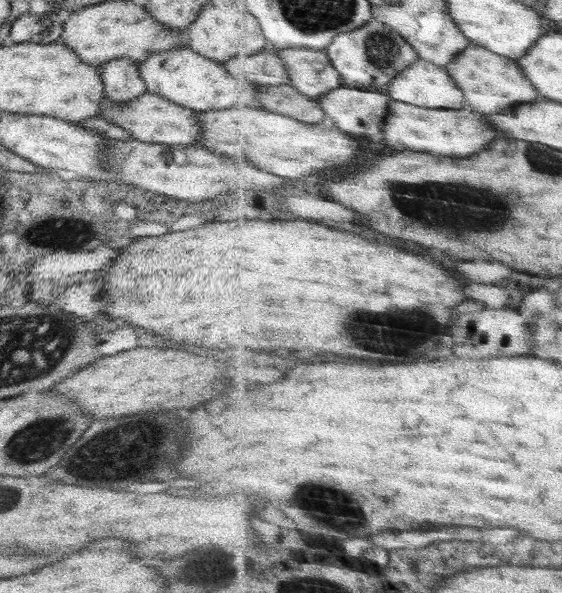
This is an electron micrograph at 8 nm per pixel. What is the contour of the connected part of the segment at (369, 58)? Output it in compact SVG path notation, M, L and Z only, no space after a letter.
M377 19L371 20L356 31L342 33L326 50L332 58L334 67L343 75L345 85L364 90L386 91L398 76L402 75L408 68L413 67L417 61L422 60L419 51L414 49L414 46L405 37L402 37L401 33Z

